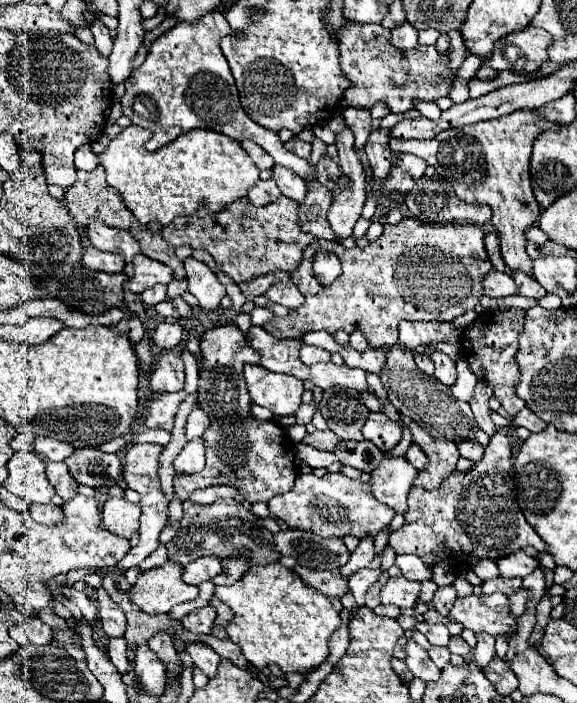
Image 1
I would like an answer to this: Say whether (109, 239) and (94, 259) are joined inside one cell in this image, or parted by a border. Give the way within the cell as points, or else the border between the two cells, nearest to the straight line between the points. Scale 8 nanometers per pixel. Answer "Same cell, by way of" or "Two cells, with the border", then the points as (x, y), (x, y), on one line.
Two cells, with the border (87, 244), (93, 245), (97, 250), (121, 253), (122, 257), (126, 258), (126, 266), (124, 267), (124, 273)

